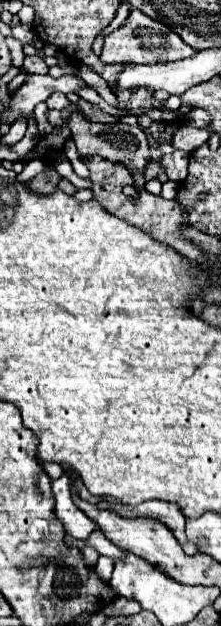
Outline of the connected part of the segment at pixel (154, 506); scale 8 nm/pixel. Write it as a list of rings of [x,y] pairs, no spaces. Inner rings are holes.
[[[149,500],[149,502],[143,502],[143,508],[131,508],[131,506],[125,506],[125,504],[109,504],[109,502],[101,502],[99,508],[111,508],[115,512],[119,512],[121,516],[125,518],[155,518],[159,522],[163,522],[173,534],[175,538],[179,540],[179,544],[183,546],[185,554],[193,556],[197,554],[197,546],[193,542],[187,540],[185,536],[185,516],[181,512],[181,508],[173,502],[163,502],[163,500]]]

